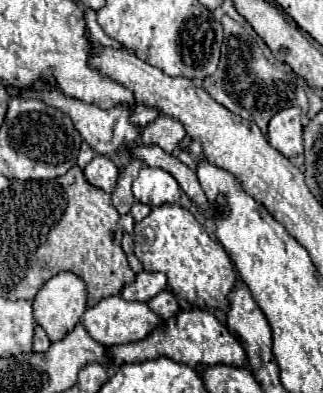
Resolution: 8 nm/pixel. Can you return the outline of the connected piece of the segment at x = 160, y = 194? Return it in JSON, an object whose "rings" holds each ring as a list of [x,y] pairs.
{"rings":[[[143,167],[133,183],[133,195],[149,207],[159,207],[165,203],[177,203],[181,197],[181,187],[167,171]]]}

